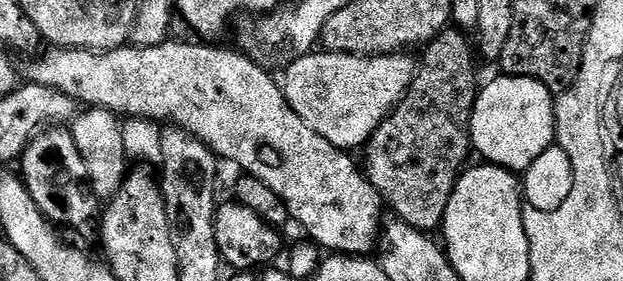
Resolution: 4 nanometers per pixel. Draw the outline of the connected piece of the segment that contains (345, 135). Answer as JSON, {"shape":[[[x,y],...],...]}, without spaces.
{"shape":[[[324,49],[314,50],[308,55],[299,55],[292,60],[293,64],[285,71],[285,79],[283,78],[283,90],[285,92],[285,100],[291,105],[291,109],[303,117],[303,121],[307,121],[307,125],[311,125],[311,129],[315,129],[315,133],[319,137],[327,137],[327,141],[331,141],[331,145],[341,148],[342,151],[352,152],[353,147],[357,149],[364,148],[365,144],[377,131],[377,126],[382,123],[384,119],[389,116],[389,112],[396,107],[397,103],[405,96],[407,89],[411,85],[415,74],[414,60],[409,60],[410,56],[405,53],[398,53],[396,55],[344,55],[335,53],[334,51],[327,51]]]}

